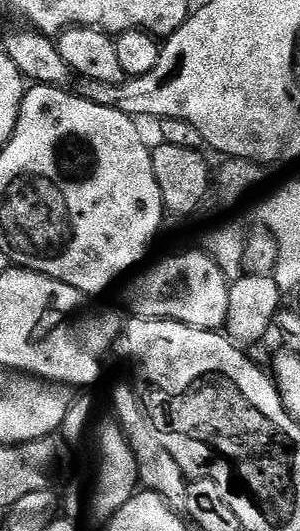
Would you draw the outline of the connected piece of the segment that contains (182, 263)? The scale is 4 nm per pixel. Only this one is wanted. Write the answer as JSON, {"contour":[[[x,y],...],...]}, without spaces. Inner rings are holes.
{"contour":[[[206,252],[183,253],[180,257],[167,257],[164,261],[155,261],[148,269],[143,269],[132,281],[123,285],[123,297],[130,311],[136,317],[152,317],[154,321],[176,321],[198,329],[222,330],[227,323],[229,311],[229,291],[227,277],[217,267],[217,263]]]}

